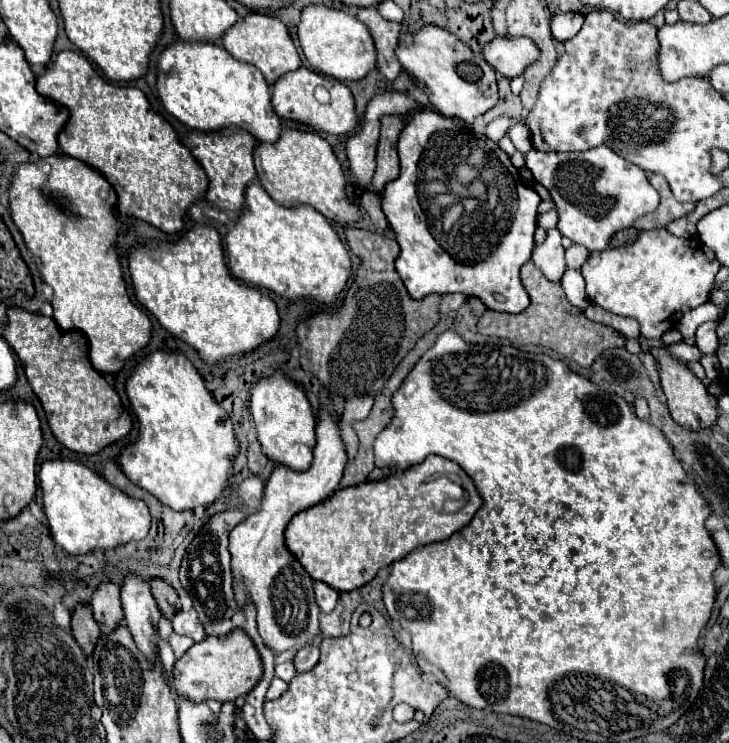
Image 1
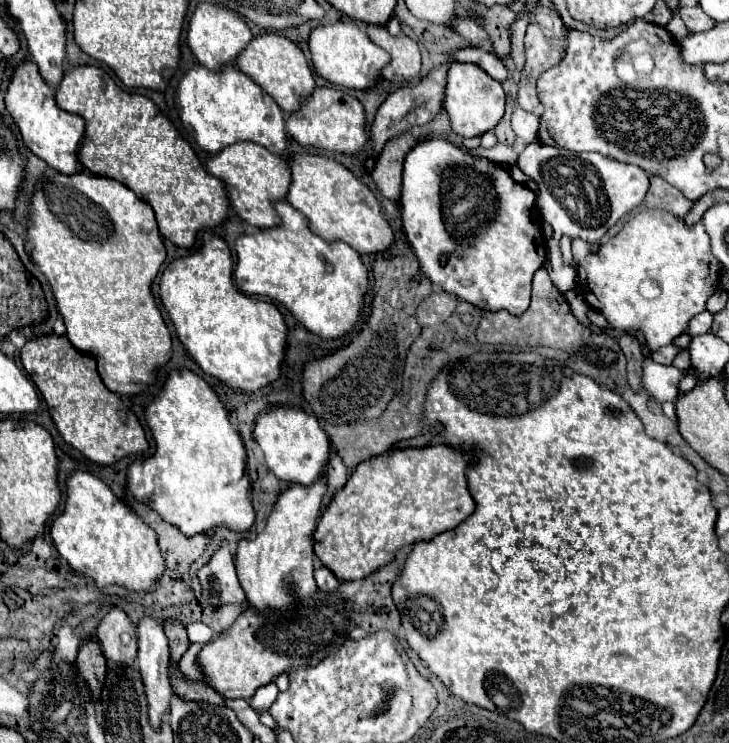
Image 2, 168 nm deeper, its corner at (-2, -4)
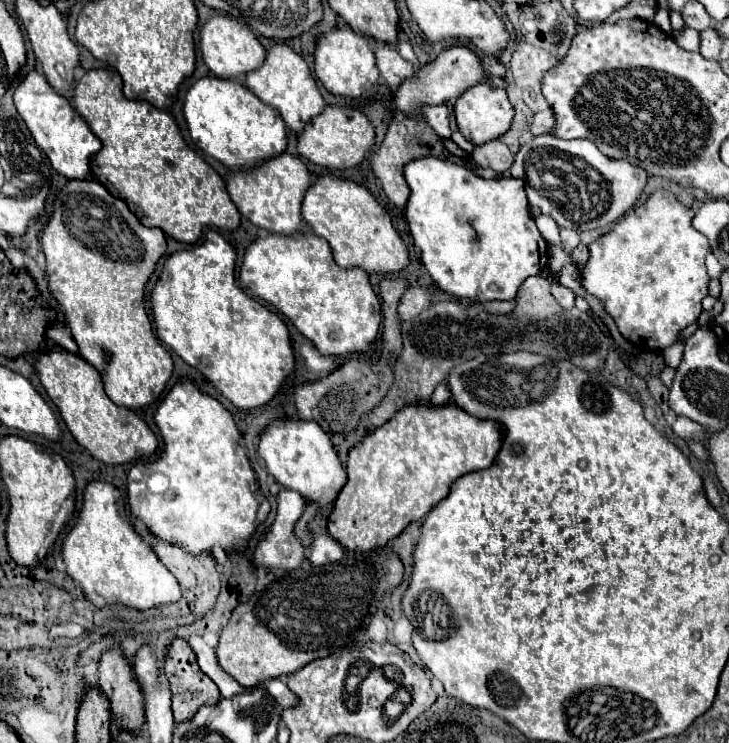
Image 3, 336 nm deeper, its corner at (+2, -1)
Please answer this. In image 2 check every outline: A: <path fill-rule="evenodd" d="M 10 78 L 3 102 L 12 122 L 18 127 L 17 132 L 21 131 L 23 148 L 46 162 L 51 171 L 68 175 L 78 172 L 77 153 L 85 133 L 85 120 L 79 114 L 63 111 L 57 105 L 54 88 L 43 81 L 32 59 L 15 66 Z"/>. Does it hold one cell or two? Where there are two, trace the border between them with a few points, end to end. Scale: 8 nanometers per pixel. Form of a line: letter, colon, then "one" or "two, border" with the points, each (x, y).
A: one

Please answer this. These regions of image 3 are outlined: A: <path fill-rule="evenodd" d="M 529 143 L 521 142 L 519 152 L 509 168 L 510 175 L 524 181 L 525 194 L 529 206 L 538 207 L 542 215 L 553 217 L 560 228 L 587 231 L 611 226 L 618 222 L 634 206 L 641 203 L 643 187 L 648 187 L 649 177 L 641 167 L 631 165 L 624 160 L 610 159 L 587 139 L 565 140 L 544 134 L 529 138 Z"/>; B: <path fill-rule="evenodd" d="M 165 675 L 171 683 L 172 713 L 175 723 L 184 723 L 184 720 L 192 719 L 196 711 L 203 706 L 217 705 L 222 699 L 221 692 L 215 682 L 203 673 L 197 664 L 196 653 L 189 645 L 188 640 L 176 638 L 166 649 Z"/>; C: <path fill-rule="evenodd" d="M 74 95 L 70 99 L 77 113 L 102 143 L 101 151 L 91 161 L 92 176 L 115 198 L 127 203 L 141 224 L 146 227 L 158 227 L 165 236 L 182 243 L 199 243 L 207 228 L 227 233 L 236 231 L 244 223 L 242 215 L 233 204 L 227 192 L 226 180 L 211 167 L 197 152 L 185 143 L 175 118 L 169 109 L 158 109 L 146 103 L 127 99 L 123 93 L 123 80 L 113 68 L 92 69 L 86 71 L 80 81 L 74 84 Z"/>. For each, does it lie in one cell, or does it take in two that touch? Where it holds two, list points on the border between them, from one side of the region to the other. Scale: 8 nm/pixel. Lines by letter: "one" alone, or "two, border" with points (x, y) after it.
A: one
B: one
C: one

